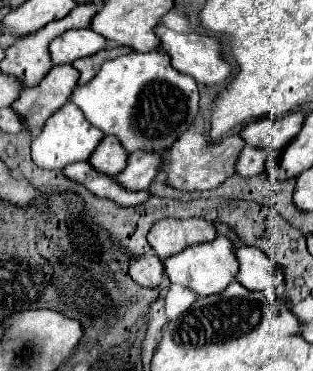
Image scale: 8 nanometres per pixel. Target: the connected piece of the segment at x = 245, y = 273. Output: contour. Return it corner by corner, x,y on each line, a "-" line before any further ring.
239,247
235,249
239,271
235,281
249,291
265,291
283,285
281,267
273,267
267,255
257,247

